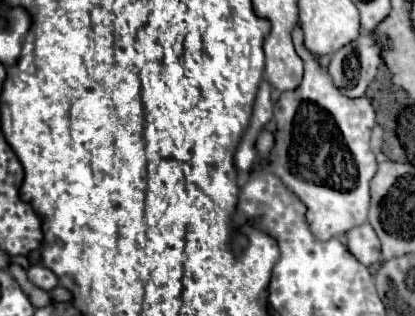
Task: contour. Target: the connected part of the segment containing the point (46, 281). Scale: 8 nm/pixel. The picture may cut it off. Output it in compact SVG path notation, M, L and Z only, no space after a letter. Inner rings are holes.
M32 265L32 267L28 267L28 279L30 279L36 287L40 287L40 289L44 289L44 291L52 291L52 289L58 285L56 275L54 275L50 269L42 267L42 265Z

